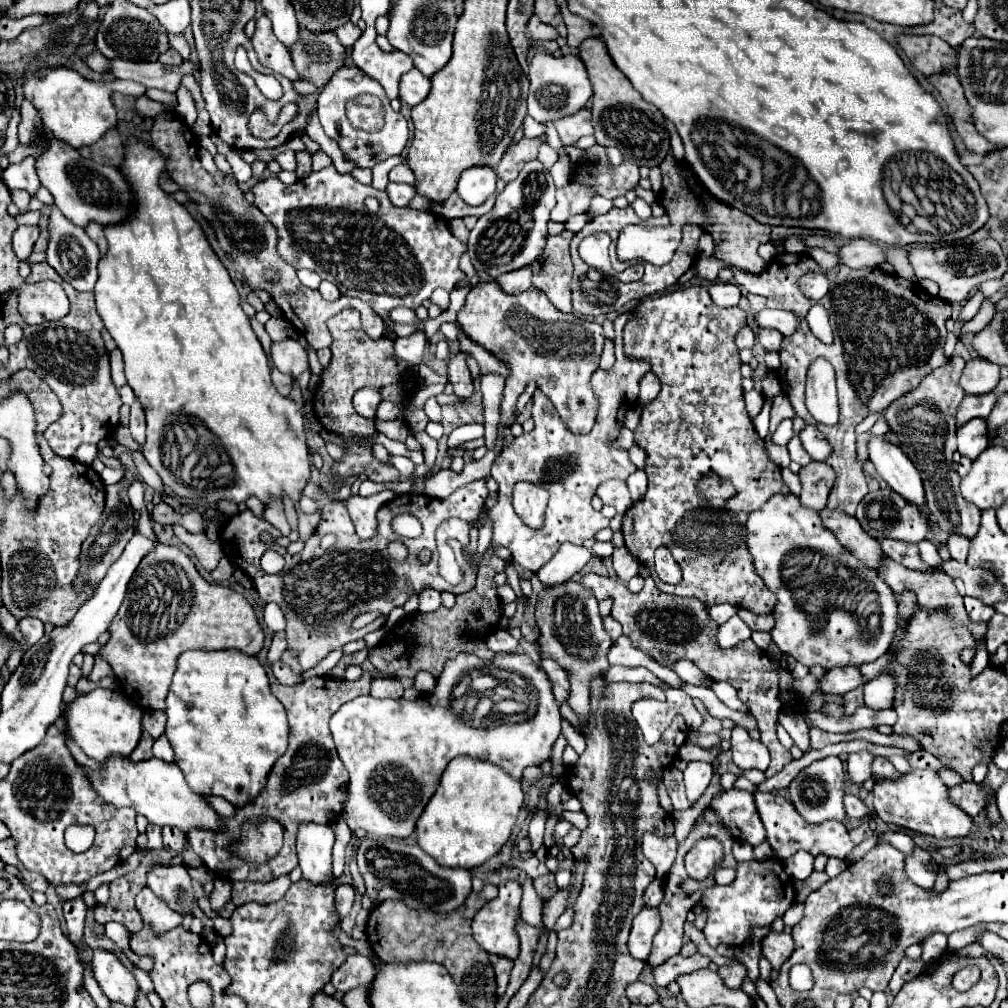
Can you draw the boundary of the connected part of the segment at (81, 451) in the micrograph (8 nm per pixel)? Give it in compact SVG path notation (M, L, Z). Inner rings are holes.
M82 444L77 448L73 458L82 464L91 465L93 460L97 458L99 449L95 444Z

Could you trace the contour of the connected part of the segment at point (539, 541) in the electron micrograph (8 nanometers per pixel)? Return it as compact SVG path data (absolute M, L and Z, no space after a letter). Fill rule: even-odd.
M623 312L615 318L615 364L609 370L595 370L591 376L593 392L599 396L599 412L595 426L585 436L575 436L571 432L559 434L557 442L553 444L553 404L551 400L537 390L533 394L533 422L535 428L529 434L515 438L515 442L501 452L491 468L491 476L499 482L499 502L489 510L493 520L493 544L501 544L511 550L513 560L523 568L537 572L545 566L553 554L559 550L563 542L573 542L581 546L587 538L593 538L601 529L609 526L610 520L601 517L601 513L591 512L591 498L599 484L619 478L625 480L637 466L629 460L629 452L625 448L613 448L613 442L625 428L625 414L629 412L629 386L631 392L639 392L639 380L649 372L647 362L631 362L623 352L623 326L633 314ZM517 482L531 482L549 492L549 506L545 514L545 524L537 532L521 522L515 514L511 500L513 500L513 486Z

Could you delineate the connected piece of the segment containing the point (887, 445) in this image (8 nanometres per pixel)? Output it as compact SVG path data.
M871 436L867 448L869 448L869 460L875 464L877 474L895 492L905 496L905 500L917 504L929 520L921 476L917 468L911 464L911 460L903 454L903 450L897 444L885 440L885 436Z

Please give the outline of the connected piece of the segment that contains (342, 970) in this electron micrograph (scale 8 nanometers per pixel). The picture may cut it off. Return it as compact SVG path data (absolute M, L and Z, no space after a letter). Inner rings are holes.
M351 954L347 956L345 964L341 964L333 976L331 976L331 984L339 990L339 992L349 992L357 986L365 986L369 984L369 980L373 980L375 976L375 966L369 958L363 958L359 954Z

